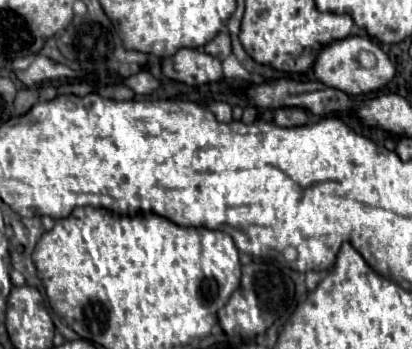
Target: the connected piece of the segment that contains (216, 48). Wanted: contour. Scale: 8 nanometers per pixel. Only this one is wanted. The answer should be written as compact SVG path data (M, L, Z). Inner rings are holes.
M226 30L218 32L218 34L214 36L214 40L210 40L210 42L204 46L204 50L206 50L210 56L216 56L218 60L228 58L228 56L230 56L230 52L232 52L228 32L226 32Z

